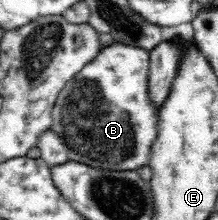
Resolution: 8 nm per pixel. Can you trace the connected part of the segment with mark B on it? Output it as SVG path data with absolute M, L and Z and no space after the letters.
M115 42L111 46L103 46L98 57L84 65L84 69L64 85L52 109L52 131L68 147L71 161L108 171L136 171L146 167L152 159L152 145L159 133L161 107L150 98L149 51Z

